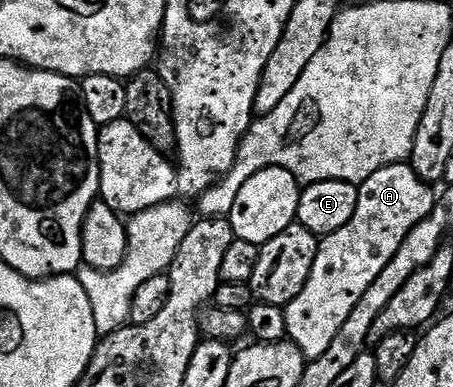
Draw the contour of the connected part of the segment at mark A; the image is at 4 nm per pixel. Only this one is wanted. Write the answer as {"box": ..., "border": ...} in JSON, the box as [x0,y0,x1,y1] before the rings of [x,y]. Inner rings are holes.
{"box":[285,163,437,361],"border":[[[410,163],[390,164],[377,170],[358,185],[357,210],[341,230],[322,237],[317,258],[311,267],[309,282],[285,306],[287,336],[298,346],[308,361],[321,358],[337,330],[345,326],[345,318],[353,312],[353,306],[361,302],[361,294],[373,286],[377,274],[385,268],[417,222],[421,222],[434,210],[437,196],[432,185],[426,184],[410,166]]]}

